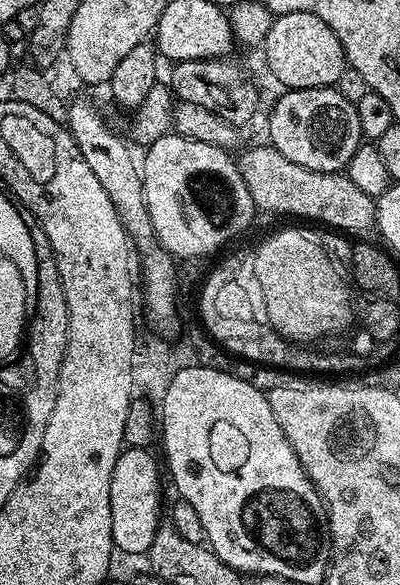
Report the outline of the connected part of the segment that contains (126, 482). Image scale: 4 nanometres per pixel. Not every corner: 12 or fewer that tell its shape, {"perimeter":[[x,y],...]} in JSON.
{"perimeter":[[122,450],[111,473],[114,548],[146,554],[161,519],[163,467]]}

